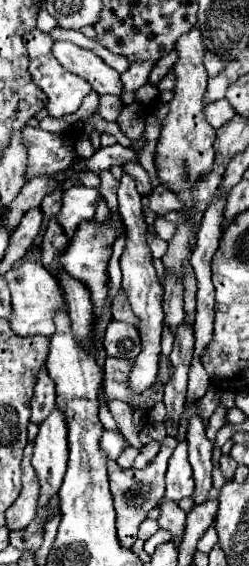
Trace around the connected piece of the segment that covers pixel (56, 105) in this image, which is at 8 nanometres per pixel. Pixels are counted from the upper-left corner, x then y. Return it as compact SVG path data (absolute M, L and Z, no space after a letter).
M33 28L31 32L25 32L23 34L23 42L25 42L25 48L29 52L29 74L31 78L35 80L35 84L45 92L47 96L47 110L49 110L49 116L53 118L63 118L63 116L69 116L73 112L79 110L81 106L81 100L91 92L91 84L87 84L87 80L83 80L81 76L65 70L57 58L53 56L51 52L51 46L53 46L53 38L51 34L45 34L41 32L39 28Z

